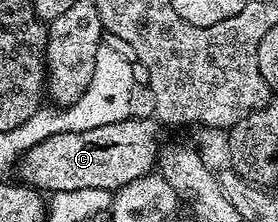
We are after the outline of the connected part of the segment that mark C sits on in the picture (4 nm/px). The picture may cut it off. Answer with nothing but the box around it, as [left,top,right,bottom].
[16,115,160,195]

